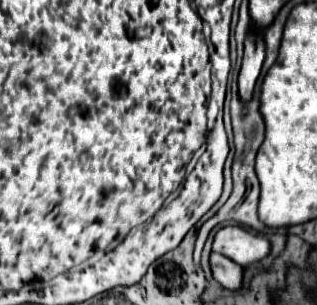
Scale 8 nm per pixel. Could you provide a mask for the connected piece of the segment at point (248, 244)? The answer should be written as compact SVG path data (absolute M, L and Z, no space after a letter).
M224 226L216 232L212 250L240 266L250 266L270 254L270 242L264 236L246 232L240 226Z

